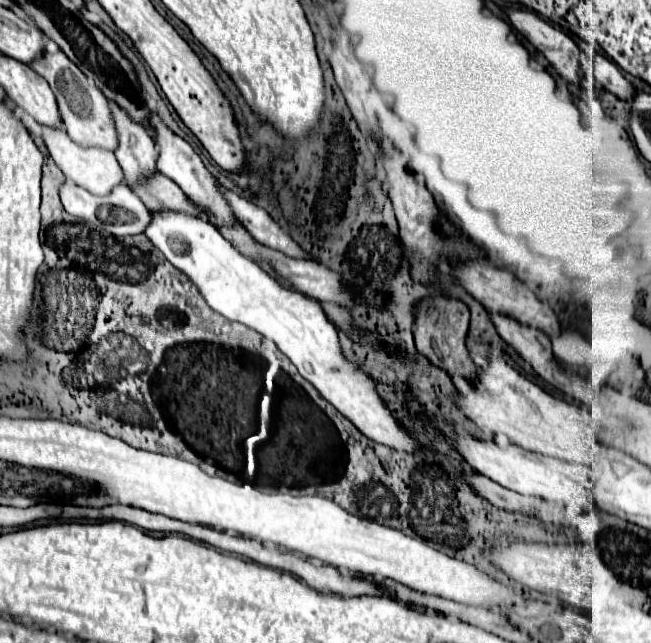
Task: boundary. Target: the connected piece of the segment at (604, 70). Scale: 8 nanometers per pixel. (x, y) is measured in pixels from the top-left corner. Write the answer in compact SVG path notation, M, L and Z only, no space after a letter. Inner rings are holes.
M591 54L589 60L591 60L591 70L593 70L595 80L605 90L619 96L621 100L627 100L627 92L631 94L631 84L625 80L625 76L619 72L619 68L601 54Z

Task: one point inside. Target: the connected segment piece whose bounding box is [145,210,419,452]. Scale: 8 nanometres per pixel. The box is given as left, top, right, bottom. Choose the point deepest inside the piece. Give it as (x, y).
(232, 285)

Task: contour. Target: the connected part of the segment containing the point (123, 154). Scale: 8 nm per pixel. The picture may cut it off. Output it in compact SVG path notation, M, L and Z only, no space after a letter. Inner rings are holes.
M109 100L115 130L117 130L117 162L121 164L129 182L141 180L145 174L155 170L155 144L149 132L137 124L121 106Z

